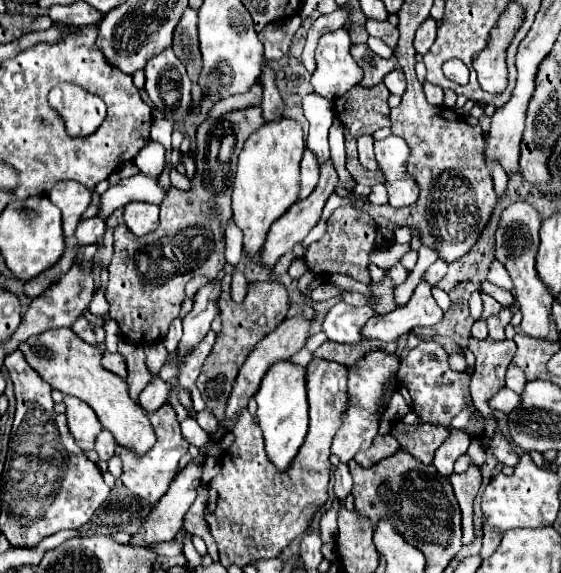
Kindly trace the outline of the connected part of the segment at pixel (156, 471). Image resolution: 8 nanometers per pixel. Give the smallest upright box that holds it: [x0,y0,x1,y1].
[116,403,188,505]

